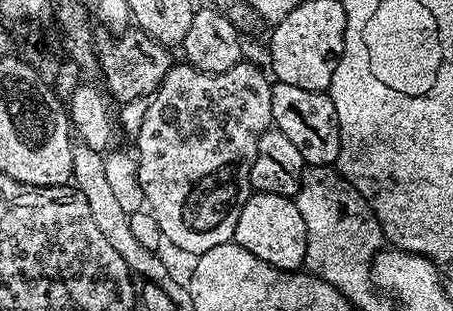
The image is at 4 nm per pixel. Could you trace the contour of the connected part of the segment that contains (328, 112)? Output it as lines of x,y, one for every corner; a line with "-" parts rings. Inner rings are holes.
275,81
271,86
271,119
274,128
280,129
301,151
308,166
331,167
338,162
341,139
330,92
314,93
305,91
305,87
293,87
293,83

